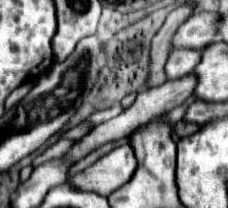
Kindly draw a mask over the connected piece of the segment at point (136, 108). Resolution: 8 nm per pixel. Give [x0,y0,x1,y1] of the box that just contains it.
[64,73,196,163]

